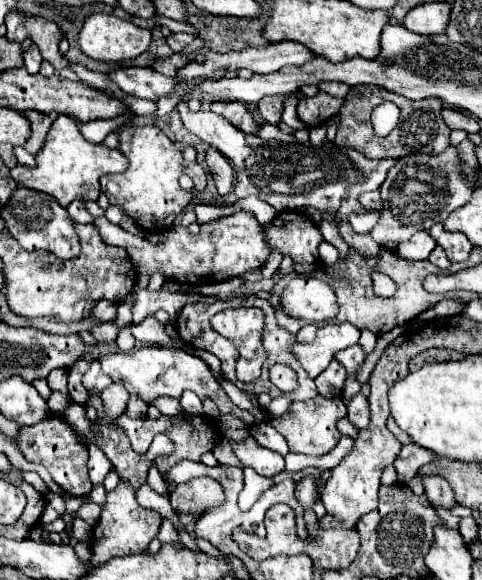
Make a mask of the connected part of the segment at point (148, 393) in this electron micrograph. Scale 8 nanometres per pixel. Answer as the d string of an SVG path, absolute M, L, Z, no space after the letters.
M143 346L143 348L133 350L133 352L115 352L115 354L101 356L97 360L105 366L105 370L109 372L109 376L113 376L115 382L123 384L129 390L129 394L139 396L147 404L153 402L157 396L181 398L181 392L193 390L199 398L205 398L205 396L213 398L221 412L233 412L233 414L245 418L249 424L253 424L253 420L255 420L249 412L235 408L231 404L229 396L225 394L225 390L221 388L221 384L215 380L211 368L199 356L193 356L185 350L161 348L161 346Z

